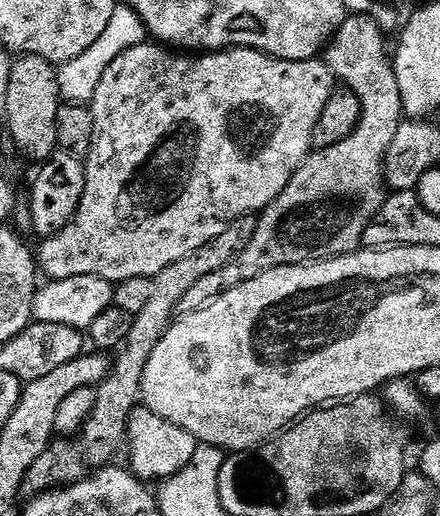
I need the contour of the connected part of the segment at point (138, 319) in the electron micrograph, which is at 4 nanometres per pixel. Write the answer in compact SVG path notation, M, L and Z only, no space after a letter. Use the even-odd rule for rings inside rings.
M240 216L240 220L232 220L220 236L208 240L204 248L196 248L196 252L188 252L176 264L168 264L164 272L154 277L154 287L149 303L140 313L135 314L132 332L128 332L128 340L117 351L113 359L109 378L105 378L96 387L96 408L92 408L92 416L78 430L78 433L59 437L50 443L50 447L28 468L26 479L22 485L22 494L33 496L45 494L47 490L57 490L63 486L71 486L90 478L97 470L105 470L115 461L118 453L123 453L127 445L126 429L132 412L140 405L142 397L142 381L144 368L148 368L148 356L156 352L156 344L166 335L166 330L175 321L176 311L180 300L204 276L212 276L212 272L220 272L244 248L248 248L248 240L256 236L258 218L254 216ZM118 357L118 358L117 358Z

